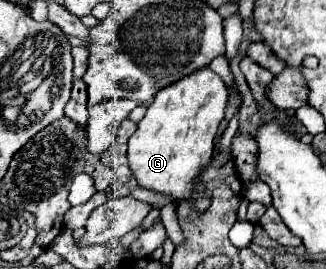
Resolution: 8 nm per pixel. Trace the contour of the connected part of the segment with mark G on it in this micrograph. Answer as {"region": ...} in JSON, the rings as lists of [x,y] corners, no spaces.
{"region":[[[210,67],[198,69],[188,77],[160,89],[146,117],[138,123],[136,133],[128,141],[128,161],[132,175],[142,187],[170,195],[172,199],[192,199],[200,213],[210,205],[204,193],[192,193],[200,167],[212,157],[214,137],[224,119],[228,103],[226,83]]]}

